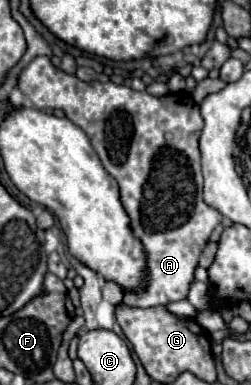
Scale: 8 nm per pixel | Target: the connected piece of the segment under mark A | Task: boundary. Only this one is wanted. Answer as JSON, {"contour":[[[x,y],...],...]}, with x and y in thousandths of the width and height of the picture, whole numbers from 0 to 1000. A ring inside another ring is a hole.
{"contour":[[[183,145],[135,151],[80,187],[72,229],[151,286],[167,281],[255,286],[263,306],[311,322],[343,343],[343,353],[375,374],[367,384],[382,390],[406,431],[478,483],[478,525],[518,566],[534,613],[574,639],[574,665],[582,665],[566,748],[494,753],[494,784],[510,795],[582,800],[582,795],[629,795],[629,790],[669,790],[741,774],[757,732],[773,727],[789,665],[813,649],[853,587],[884,571],[884,556],[837,540],[805,519],[805,452],[797,452],[797,390],[789,390],[805,306],[773,255],[741,239],[614,255],[590,239],[542,239],[494,218],[398,213],[398,208],[319,213],[303,197],[279,197],[239,177],[207,171],[199,151]]]}

